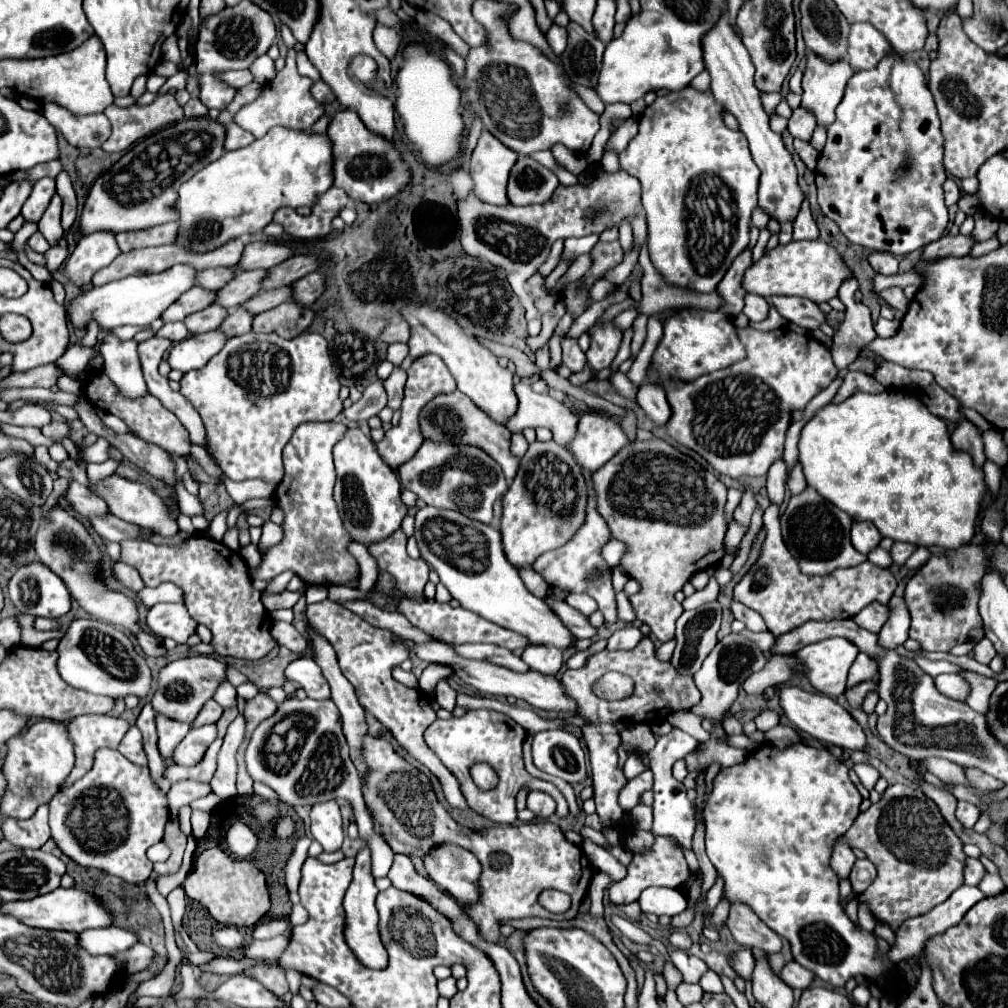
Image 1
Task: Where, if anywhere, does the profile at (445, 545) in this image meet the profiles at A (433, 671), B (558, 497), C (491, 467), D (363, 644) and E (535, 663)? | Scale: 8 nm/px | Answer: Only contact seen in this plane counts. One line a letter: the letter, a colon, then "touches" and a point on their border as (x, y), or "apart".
A: apart
B: touches (503, 549)
C: touches (458, 512)
D: apart
E: touches (545, 644)

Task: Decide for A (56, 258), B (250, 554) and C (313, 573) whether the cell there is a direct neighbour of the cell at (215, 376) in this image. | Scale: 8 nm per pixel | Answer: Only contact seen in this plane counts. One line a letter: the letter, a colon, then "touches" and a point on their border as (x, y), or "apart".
A: apart
B: apart
C: touches (290, 438)

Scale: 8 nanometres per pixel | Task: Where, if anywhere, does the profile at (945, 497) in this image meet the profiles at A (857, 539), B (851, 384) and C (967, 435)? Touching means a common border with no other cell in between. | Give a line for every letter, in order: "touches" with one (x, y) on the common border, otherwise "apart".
A: touches (872, 524)
B: touches (857, 392)
C: touches (963, 450)

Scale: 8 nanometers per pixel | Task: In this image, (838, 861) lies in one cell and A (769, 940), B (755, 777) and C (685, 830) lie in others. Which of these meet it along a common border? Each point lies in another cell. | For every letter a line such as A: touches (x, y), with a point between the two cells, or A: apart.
A: apart
B: touches (831, 866)
C: apart

